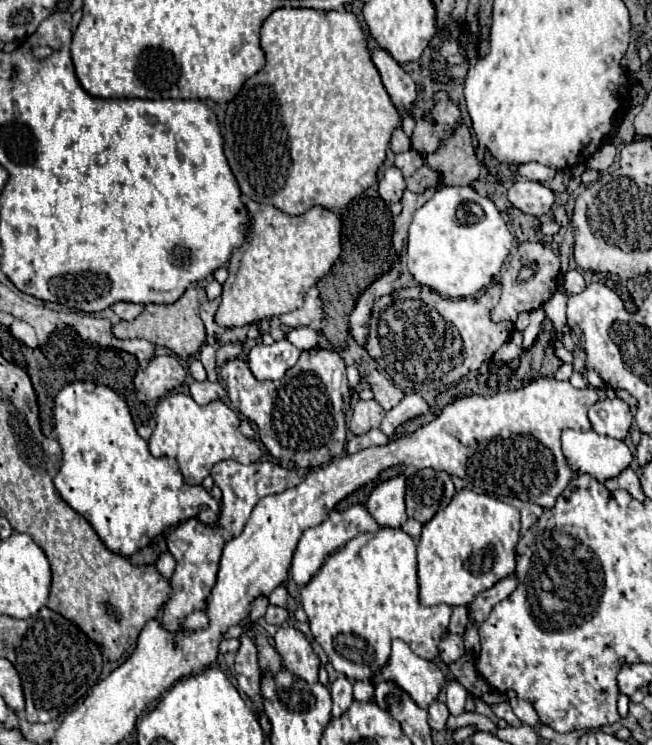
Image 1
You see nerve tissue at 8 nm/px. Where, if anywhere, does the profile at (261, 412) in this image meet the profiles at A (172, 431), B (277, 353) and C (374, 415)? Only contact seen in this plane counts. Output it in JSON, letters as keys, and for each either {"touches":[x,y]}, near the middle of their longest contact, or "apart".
{"A":{"touches":[236,412]},"B":{"touches":[254,375]},"C":{"touches":[347,427]}}

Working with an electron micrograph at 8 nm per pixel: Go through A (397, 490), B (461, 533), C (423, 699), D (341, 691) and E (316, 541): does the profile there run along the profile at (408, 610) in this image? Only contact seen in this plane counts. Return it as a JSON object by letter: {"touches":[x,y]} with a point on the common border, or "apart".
{"A":{"touches":[392,527]},"B":{"touches":[418,585]},"C":{"touches":[390,653]},"D":{"touches":[347,677]},"E":{"touches":[338,549]}}

